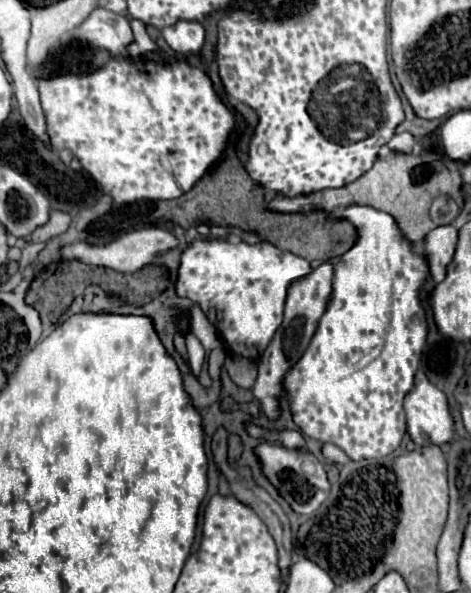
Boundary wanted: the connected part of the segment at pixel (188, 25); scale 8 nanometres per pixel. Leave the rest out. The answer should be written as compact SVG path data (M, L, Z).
M181 20L173 26L167 26L161 30L165 42L179 54L195 54L201 50L205 32L199 22L187 22Z

